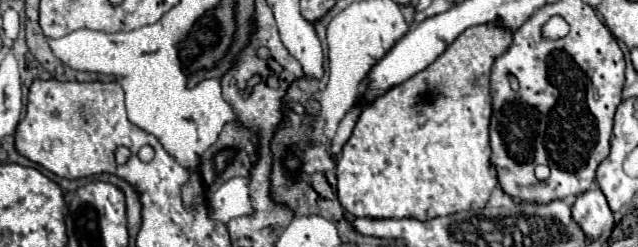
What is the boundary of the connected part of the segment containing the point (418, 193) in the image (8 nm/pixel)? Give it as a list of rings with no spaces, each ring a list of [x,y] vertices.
[[[487,22],[487,24],[471,26],[433,64],[429,64],[425,70],[417,72],[409,80],[389,88],[385,94],[377,96],[375,102],[367,104],[361,110],[361,116],[353,128],[351,138],[347,140],[341,156],[337,158],[337,196],[339,196],[341,206],[351,216],[373,218],[373,220],[415,218],[415,220],[425,222],[425,220],[433,220],[437,216],[449,216],[453,212],[463,212],[469,208],[483,208],[487,204],[491,190],[497,186],[497,170],[491,162],[491,148],[489,148],[489,118],[493,112],[493,106],[491,106],[491,68],[495,64],[495,58],[501,56],[501,52],[505,52],[509,48],[511,40],[513,40],[513,32],[509,28],[503,28],[499,22]]]

